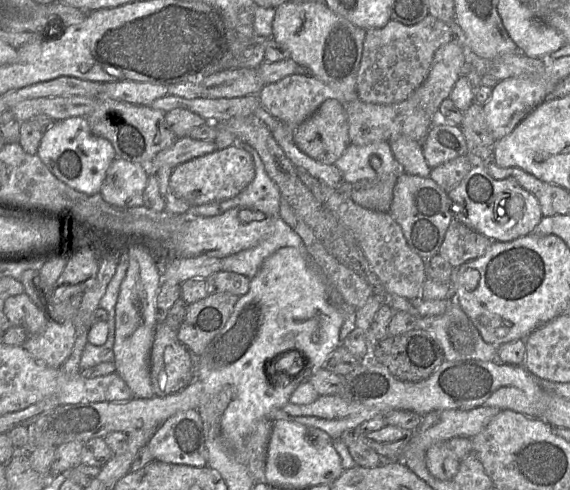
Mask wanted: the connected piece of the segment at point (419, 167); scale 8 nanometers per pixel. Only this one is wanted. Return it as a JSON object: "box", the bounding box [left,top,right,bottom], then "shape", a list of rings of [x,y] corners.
{"box":[388,135,431,177],"shape":[[[398,135],[391,137],[388,144],[403,173],[429,177],[431,169],[424,158],[422,142],[412,140],[405,135]]]}

